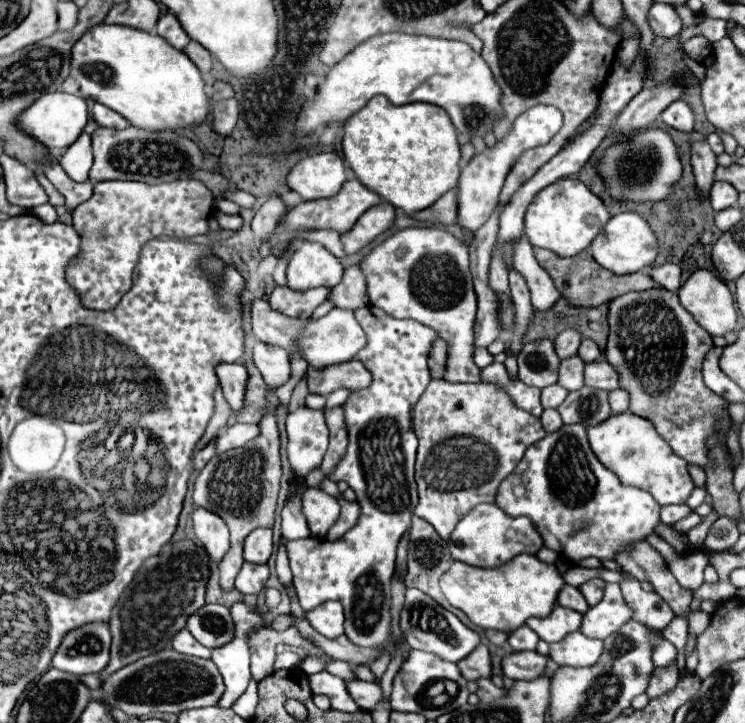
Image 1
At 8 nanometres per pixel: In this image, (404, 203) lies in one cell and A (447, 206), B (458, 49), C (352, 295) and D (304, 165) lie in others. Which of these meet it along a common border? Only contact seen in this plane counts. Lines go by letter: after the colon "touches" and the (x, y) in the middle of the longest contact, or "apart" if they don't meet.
A: touches (433, 203)
B: touches (408, 103)
C: apart
D: touches (344, 161)

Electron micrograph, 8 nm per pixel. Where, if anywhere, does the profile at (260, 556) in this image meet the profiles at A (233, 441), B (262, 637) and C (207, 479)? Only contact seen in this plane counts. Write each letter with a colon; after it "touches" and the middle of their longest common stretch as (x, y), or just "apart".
A: apart
B: apart
C: touches (247, 535)

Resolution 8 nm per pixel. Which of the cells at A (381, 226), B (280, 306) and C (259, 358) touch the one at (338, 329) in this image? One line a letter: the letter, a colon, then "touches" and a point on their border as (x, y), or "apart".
A: apart
B: touches (283, 313)
C: touches (273, 344)

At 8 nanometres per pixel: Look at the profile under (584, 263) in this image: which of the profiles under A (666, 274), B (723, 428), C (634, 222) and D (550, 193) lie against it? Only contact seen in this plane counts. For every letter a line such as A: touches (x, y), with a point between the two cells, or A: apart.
A: touches (651, 277)
B: touches (630, 291)
C: touches (609, 269)
D: touches (557, 254)

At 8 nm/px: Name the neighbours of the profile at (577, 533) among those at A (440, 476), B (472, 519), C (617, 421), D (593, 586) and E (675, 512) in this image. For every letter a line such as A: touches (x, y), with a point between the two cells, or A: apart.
A: touches (517, 465)
B: touches (527, 517)
C: touches (615, 473)
D: apart
E: touches (659, 514)

